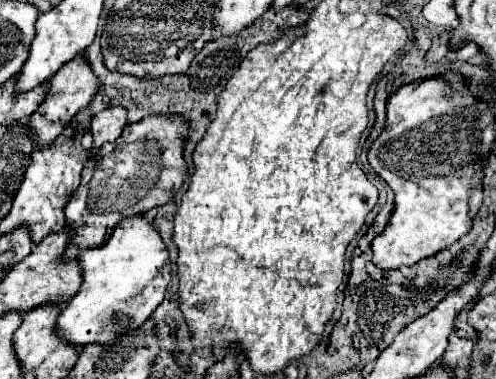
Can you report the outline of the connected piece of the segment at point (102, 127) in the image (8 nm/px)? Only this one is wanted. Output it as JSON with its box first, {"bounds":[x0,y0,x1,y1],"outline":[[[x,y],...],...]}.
{"bounds":[90,106,126,148],"outline":[[[120,106],[108,108],[92,116],[90,132],[94,136],[94,148],[100,148],[104,142],[116,140],[126,126],[126,110]]]}

